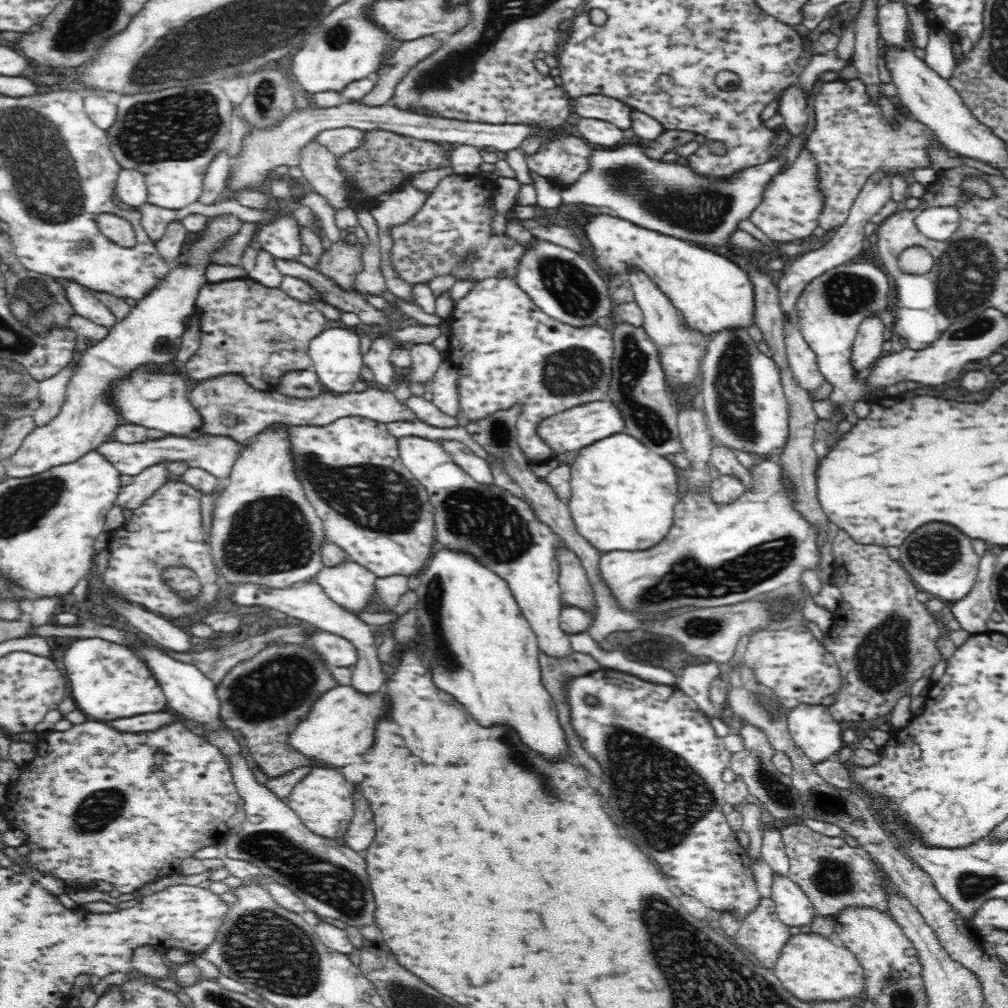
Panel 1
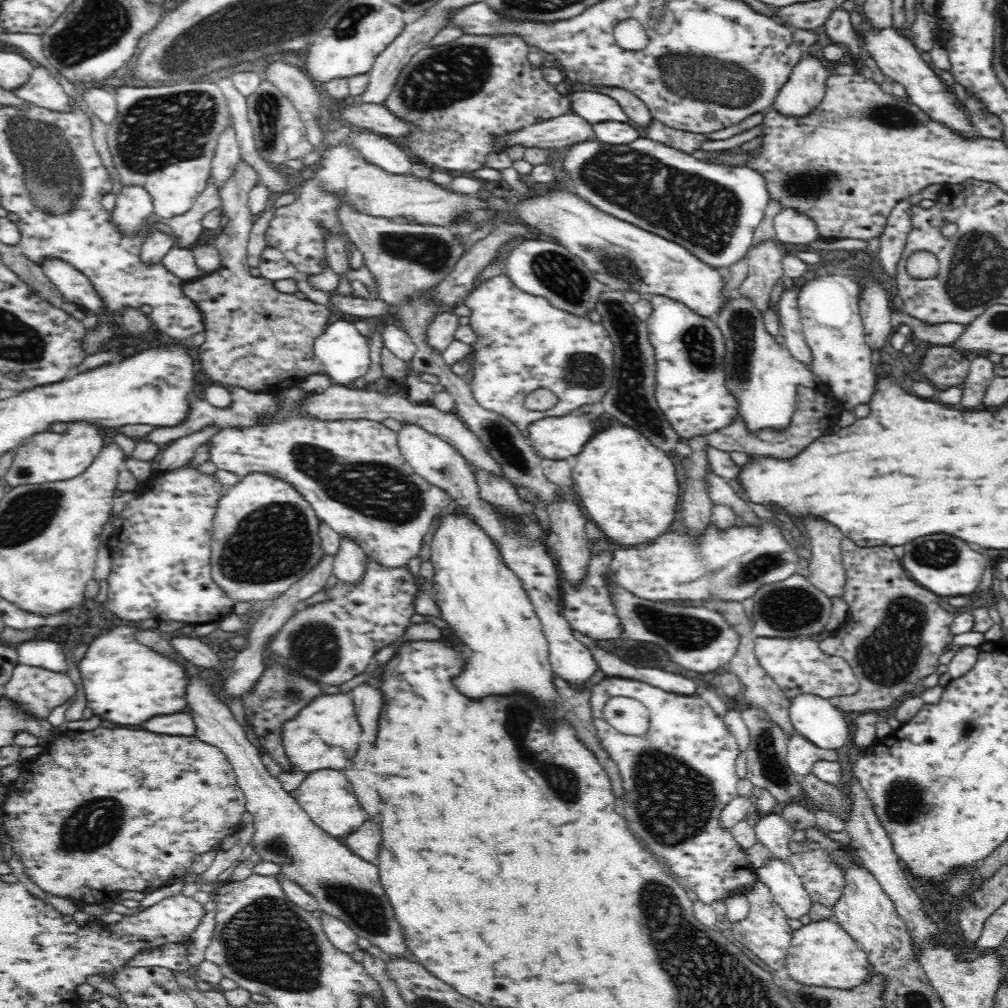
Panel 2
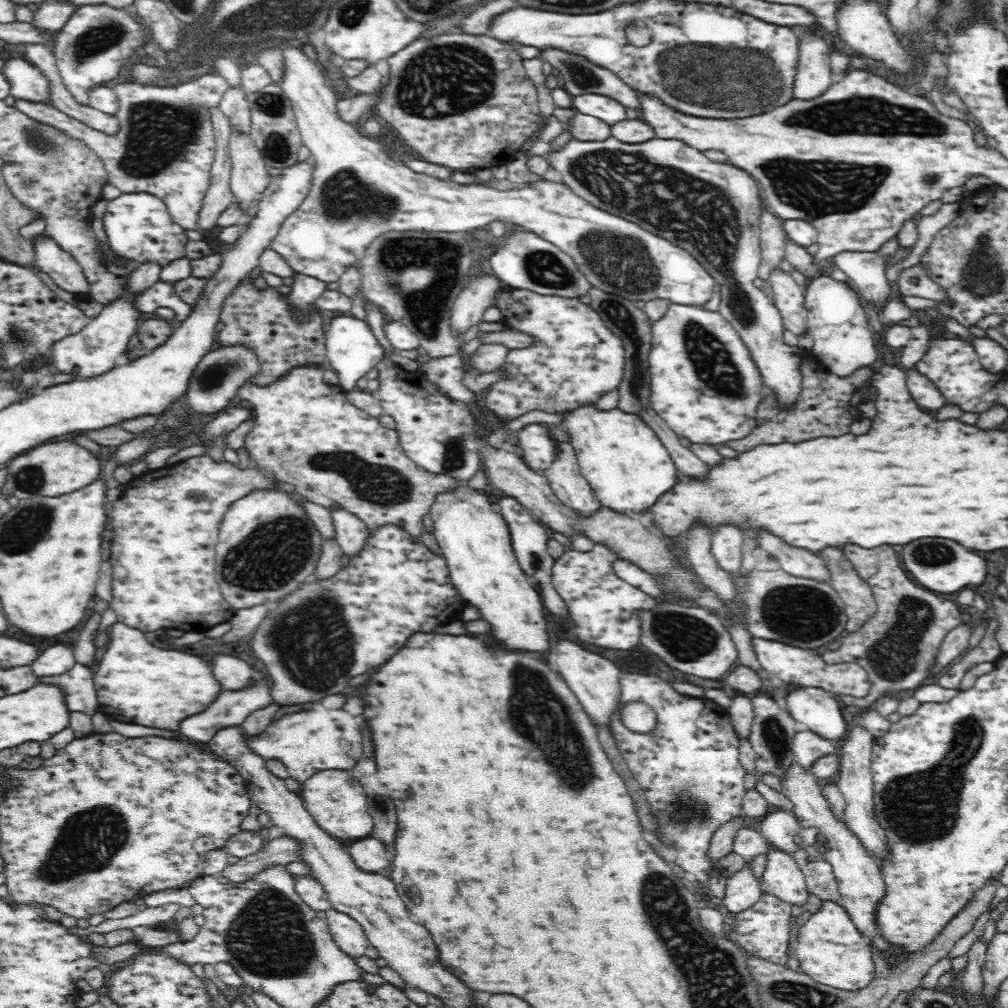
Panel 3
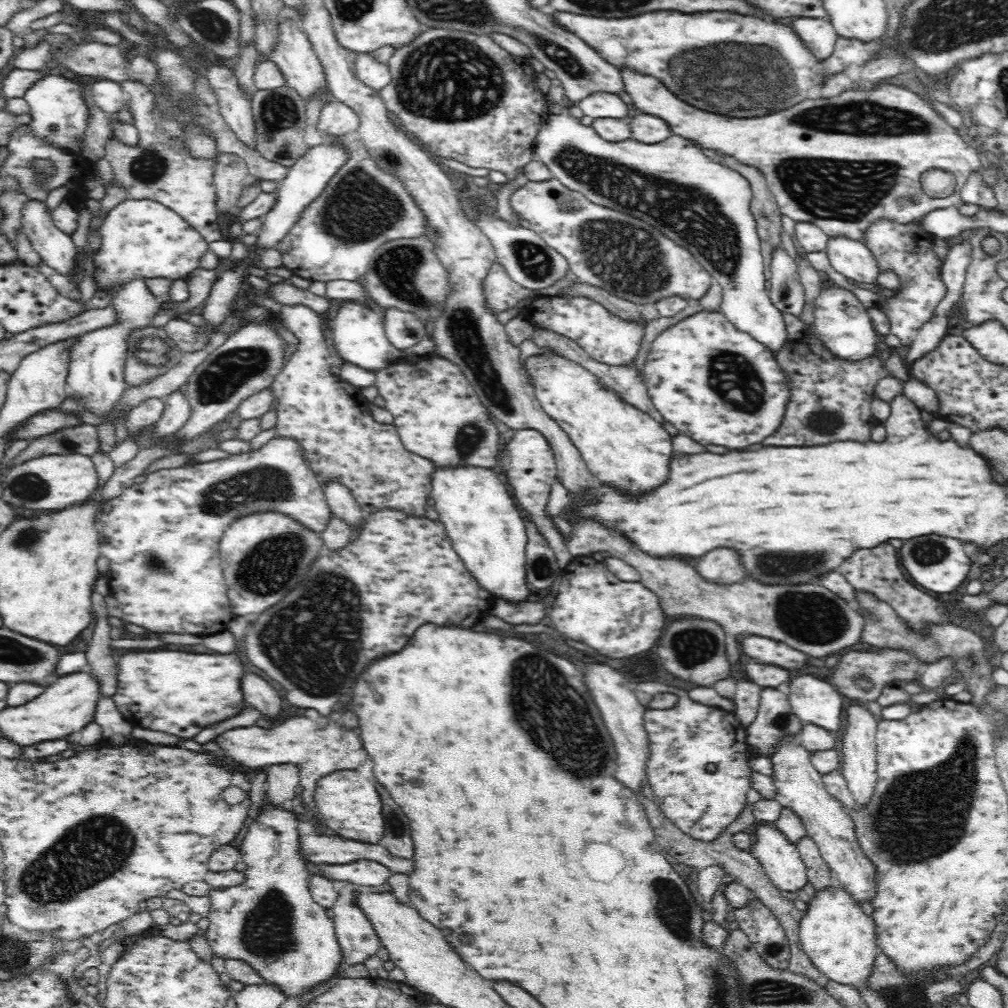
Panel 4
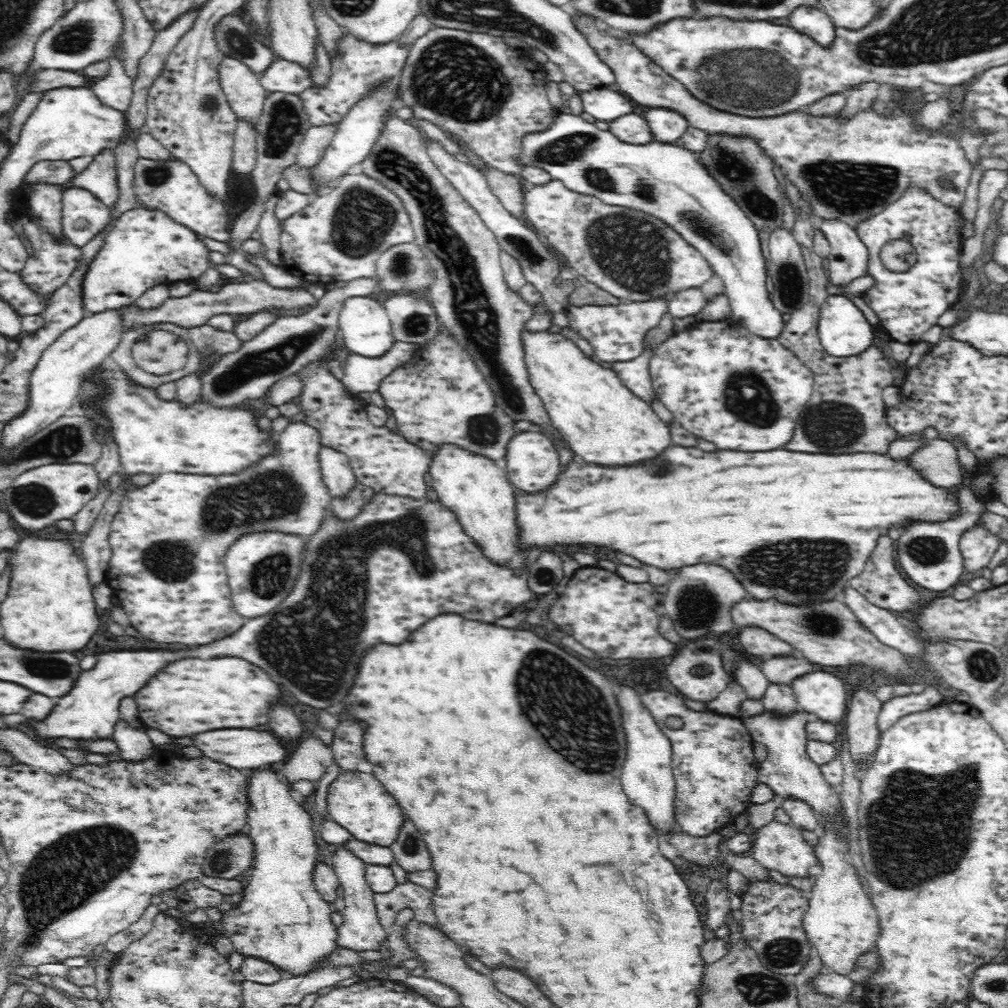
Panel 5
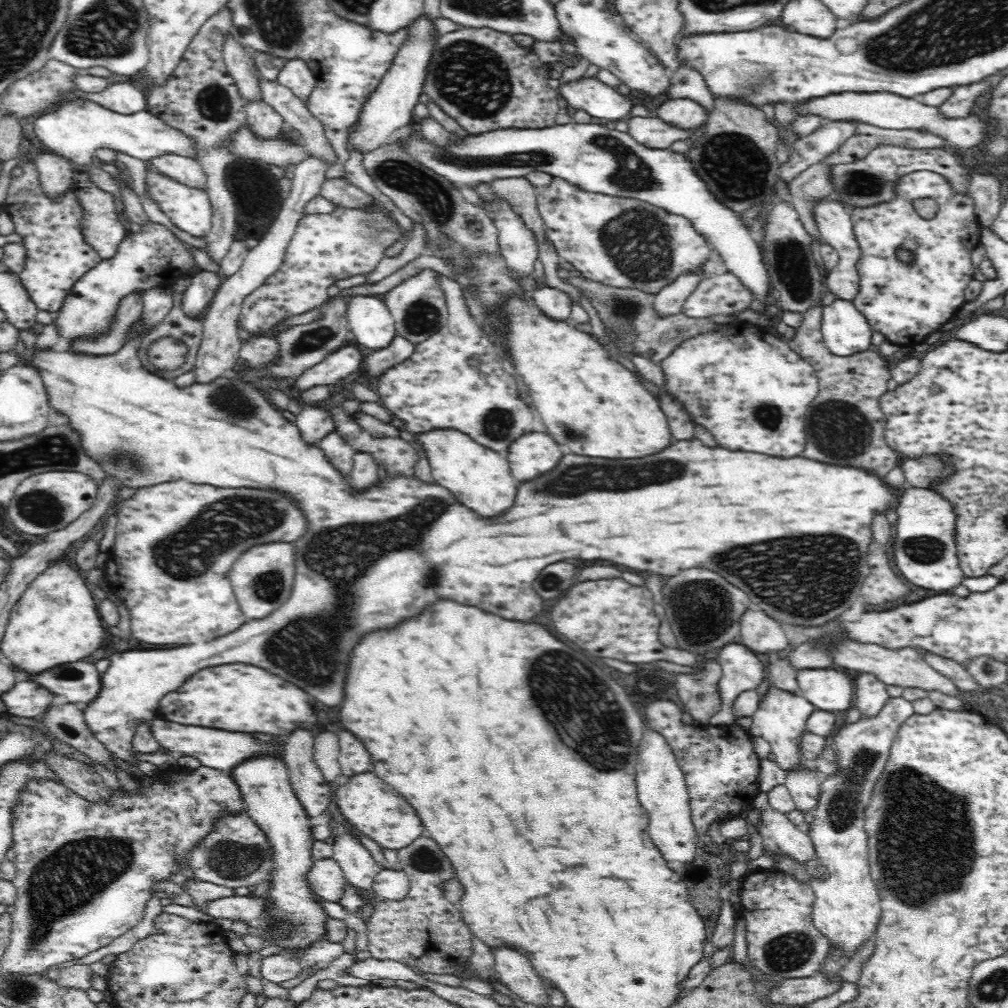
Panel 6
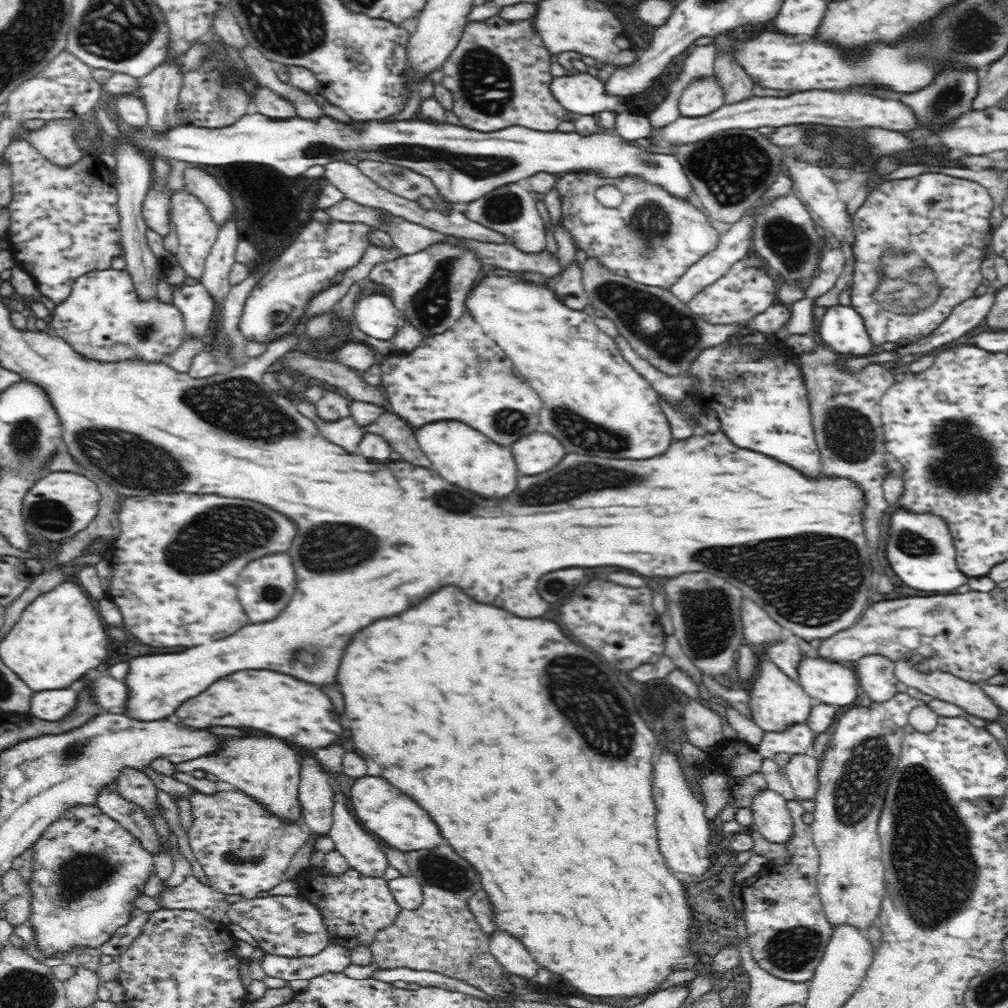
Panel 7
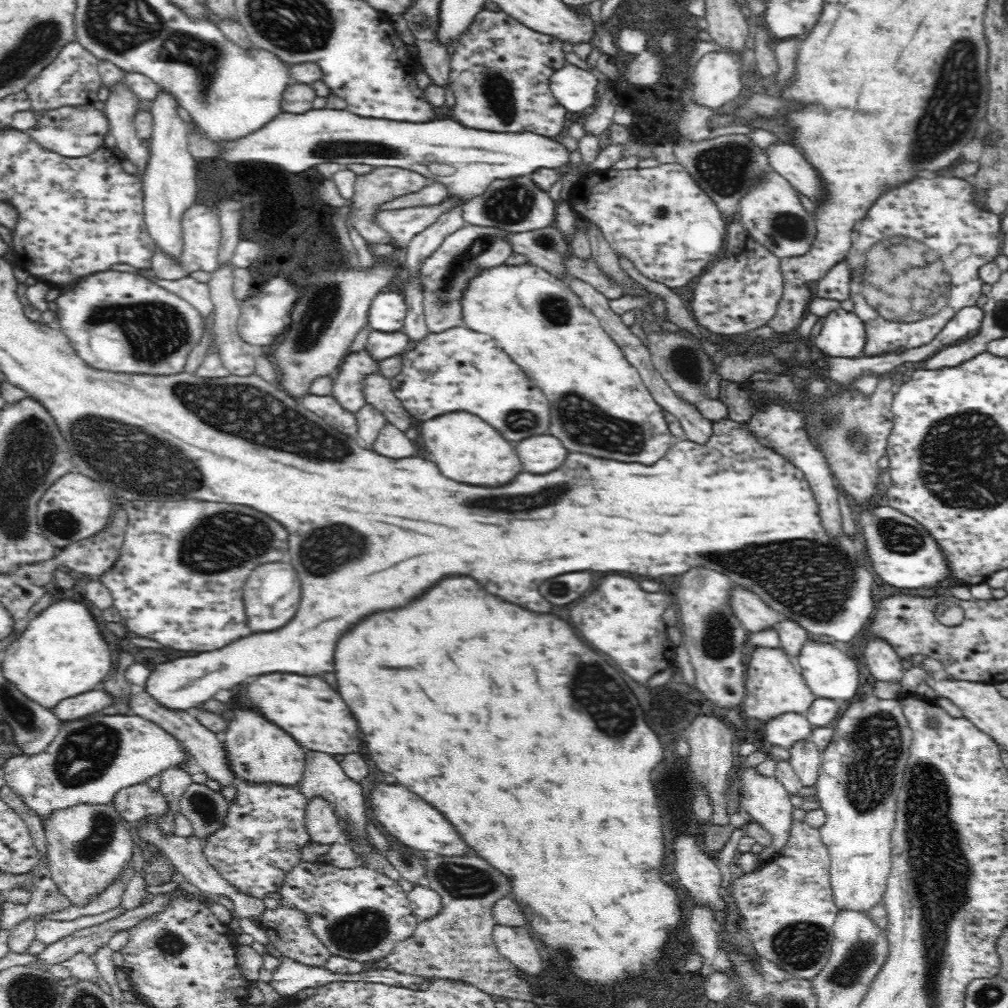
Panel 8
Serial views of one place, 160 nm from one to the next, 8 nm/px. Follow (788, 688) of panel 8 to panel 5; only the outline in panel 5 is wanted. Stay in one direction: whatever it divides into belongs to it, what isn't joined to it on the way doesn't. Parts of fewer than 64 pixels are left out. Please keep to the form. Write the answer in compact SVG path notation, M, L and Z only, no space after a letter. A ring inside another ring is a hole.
M770 711L756 716L744 717L744 725L754 742L760 743L768 750L766 760L759 763L757 781L772 788L774 797L766 804L751 804L746 813L748 824L756 830L775 820L775 812L781 808L785 798L803 800L818 812L824 820L834 820L834 814L840 810L840 798L832 786L826 782L820 767L807 754L808 736L806 726L809 713L805 711L790 714L778 714Z

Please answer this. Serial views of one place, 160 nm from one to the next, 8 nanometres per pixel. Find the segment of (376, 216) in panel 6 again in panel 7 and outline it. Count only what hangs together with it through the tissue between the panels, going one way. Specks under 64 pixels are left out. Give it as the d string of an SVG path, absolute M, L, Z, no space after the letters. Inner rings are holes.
M312 220L300 232L296 242L280 256L280 260L277 258L276 264L269 266L269 270L252 288L238 322L238 330L244 338L268 344L286 336L294 322L303 316L312 298L318 292L326 291L338 272L348 271L360 263L367 249L372 246L372 231L376 229L360 222L334 222L330 228L326 228Z

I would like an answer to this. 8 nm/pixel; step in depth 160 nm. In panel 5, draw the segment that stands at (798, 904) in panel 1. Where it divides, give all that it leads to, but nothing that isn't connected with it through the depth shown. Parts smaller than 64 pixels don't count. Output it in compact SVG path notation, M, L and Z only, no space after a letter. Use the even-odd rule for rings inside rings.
M778 820L756 832L748 855L767 870L778 870L784 876L808 876L816 864L815 848L806 842L799 829Z

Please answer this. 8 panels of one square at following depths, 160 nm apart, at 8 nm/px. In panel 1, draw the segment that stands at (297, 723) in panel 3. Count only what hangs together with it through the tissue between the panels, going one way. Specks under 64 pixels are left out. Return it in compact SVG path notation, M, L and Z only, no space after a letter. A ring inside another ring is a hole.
M338 684L328 689L315 702L316 706L308 713L308 718L298 724L293 732L291 744L298 752L311 756L316 765L343 767L358 754L364 754L376 736L376 726L392 710L392 700L388 692L362 692L354 686Z

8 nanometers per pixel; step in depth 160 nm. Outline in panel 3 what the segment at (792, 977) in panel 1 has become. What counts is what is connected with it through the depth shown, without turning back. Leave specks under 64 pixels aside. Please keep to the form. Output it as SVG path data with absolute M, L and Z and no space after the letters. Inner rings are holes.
M823 901L808 920L800 923L796 939L791 954L797 960L799 972L820 984L856 991L876 976L870 943L849 920L840 903Z

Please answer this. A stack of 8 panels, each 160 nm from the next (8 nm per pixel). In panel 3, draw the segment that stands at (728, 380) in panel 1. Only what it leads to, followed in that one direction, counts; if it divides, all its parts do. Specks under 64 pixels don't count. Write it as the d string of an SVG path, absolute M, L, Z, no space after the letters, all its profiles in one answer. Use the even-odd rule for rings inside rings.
M612 137L599 141L570 139L561 150L556 150L556 152L550 151L546 156L549 163L552 163L552 167L562 175L564 184L568 185L578 196L583 197L584 200L588 200L592 206L604 209L606 212L611 212L614 216L620 216L620 218L624 218L624 220L632 220L634 224L640 224L644 230L648 230L648 232L652 232L652 234L656 234L656 236L662 236L662 238L670 240L672 244L680 246L680 248L690 252L692 257L696 258L696 261L715 278L715 281L721 287L721 304L718 311L730 323L730 326L736 331L737 336L740 336L741 343L746 347L746 350L750 352L750 360L752 360L752 363L756 366L756 371L760 382L762 382L762 386L764 386L765 394L768 394L766 398L772 398L773 406L780 412L786 412L788 408L791 408L792 404L794 404L796 400L798 400L798 396L800 396L803 382L801 372L801 365L803 364L802 356L806 351L799 346L791 347L784 343L782 335L785 328L783 327L779 310L774 306L773 300L768 293L754 286L758 264L760 264L760 214L762 214L764 210L763 196L762 193L760 193L758 181L744 169L730 165L728 162L717 163L708 160L703 152L686 146L681 140L668 140L667 138L662 139L659 137L641 141L638 144L626 144ZM678 188L686 194L684 200L678 198Z

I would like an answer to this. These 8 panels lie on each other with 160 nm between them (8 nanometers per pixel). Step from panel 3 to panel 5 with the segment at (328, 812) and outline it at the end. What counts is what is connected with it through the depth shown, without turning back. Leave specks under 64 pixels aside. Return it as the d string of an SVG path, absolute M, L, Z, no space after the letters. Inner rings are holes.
M358 771L340 774L330 784L327 800L330 816L357 840L380 847L390 847L398 840L400 828L405 823L402 808L384 792L384 786L372 774Z

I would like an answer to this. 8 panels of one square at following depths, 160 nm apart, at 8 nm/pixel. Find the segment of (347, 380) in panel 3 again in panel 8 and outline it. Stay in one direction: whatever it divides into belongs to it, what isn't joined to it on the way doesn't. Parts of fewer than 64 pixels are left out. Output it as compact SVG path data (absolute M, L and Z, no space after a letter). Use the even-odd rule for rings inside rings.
M398 292L378 294L369 308L368 320L374 331L396 332L404 326L406 299Z

